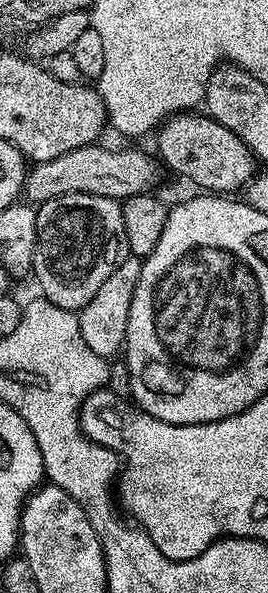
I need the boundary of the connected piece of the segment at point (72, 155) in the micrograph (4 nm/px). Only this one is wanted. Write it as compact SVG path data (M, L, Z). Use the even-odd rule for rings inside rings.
M97 143L89 144L76 150L68 150L60 154L60 158L52 158L48 162L34 164L26 173L24 196L31 205L43 204L45 200L51 200L64 194L96 194L104 198L112 198L119 202L125 202L133 196L140 196L154 190L154 187L162 180L164 168L153 155L146 152L137 152L134 148L122 148L119 152L113 152L110 148L98 148Z

